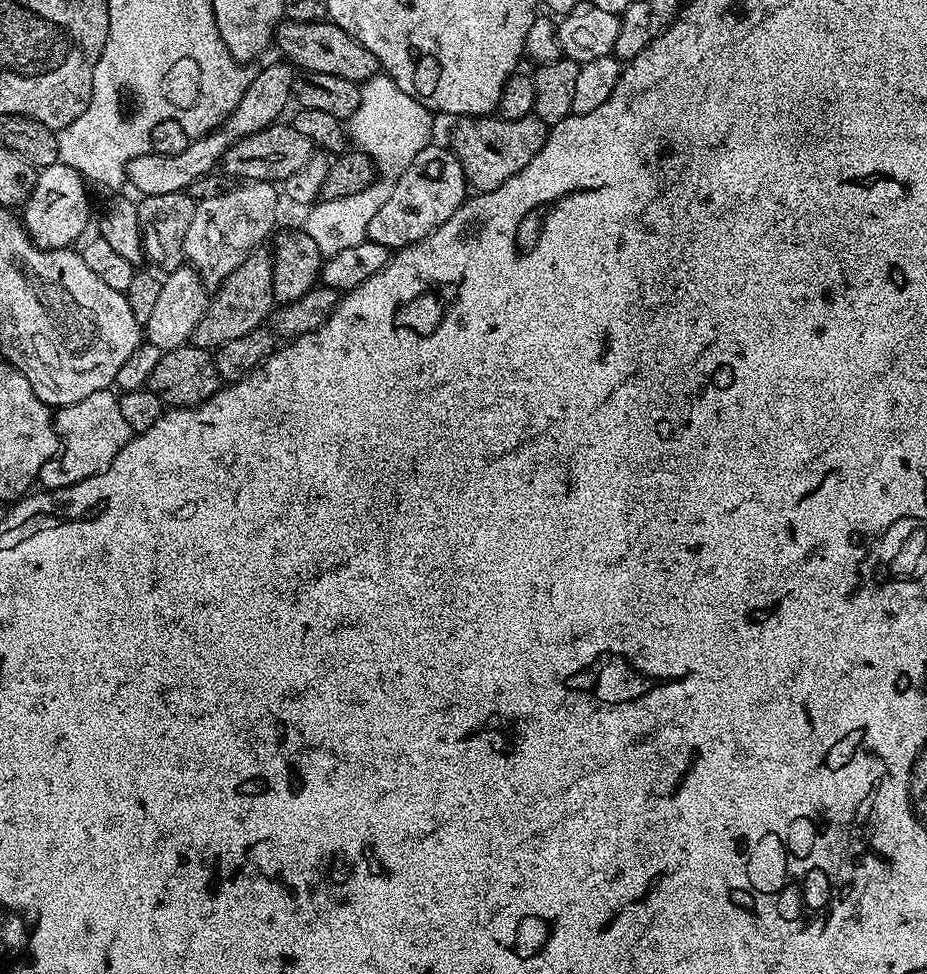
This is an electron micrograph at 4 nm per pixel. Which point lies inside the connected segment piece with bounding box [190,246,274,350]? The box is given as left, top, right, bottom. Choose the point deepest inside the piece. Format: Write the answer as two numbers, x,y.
245,300

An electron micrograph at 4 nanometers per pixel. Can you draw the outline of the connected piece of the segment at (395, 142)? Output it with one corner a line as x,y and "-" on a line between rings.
377,74
365,80
360,89
360,105
350,121
350,140
359,151
365,152
371,158
379,178
373,180
372,185
358,194
350,194
346,198
334,198
333,200
321,199
311,205
302,221
302,227
314,243
318,245
321,257
327,258
339,254
349,246
358,246
368,234
368,223
378,214
378,206
383,206
390,198
390,190
394,190
396,177
404,173
404,168
414,162
414,158
427,144
433,143
432,136
433,113
426,106
422,106
406,90
398,90
398,86
386,74

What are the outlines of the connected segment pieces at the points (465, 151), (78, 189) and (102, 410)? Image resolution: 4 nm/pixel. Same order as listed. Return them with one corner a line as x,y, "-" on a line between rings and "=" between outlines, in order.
498,114
469,116
457,124
460,125
452,132
450,147
462,166
469,189
477,193
498,190
506,178
518,174
542,150
550,127
534,114
521,120
503,120
=
57,162
37,171
34,190
22,205
22,223
36,247
45,250
66,248
75,245
75,240
79,241
85,235
88,192
84,187
86,181
80,172
65,164
=
106,388
82,398
82,402
56,408
54,423
58,451
51,460
44,463
40,471
38,484
44,490
74,486
98,474
134,435
122,418
117,393

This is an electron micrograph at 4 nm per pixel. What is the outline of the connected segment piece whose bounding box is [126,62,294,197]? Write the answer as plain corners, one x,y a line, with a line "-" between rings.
279,62
280,64
268,64
261,72
253,75
246,94
242,94
242,102
238,102
236,109
224,119
223,124
213,132
204,136
197,136
182,150
182,154
158,154
147,152
137,160
128,164
126,180
129,185
140,191
141,197
153,196
154,194
174,194
187,190
190,182
194,182
199,176
207,176
213,171
212,168
221,163
226,150
234,142
238,142
244,136
254,134
258,130
268,128
281,119
280,116
290,104
290,93
294,79
294,69
291,63

